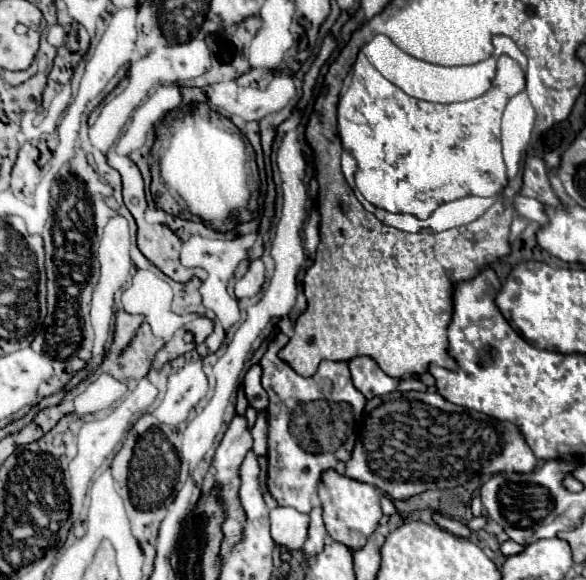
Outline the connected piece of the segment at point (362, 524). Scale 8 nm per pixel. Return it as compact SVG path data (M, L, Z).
M328 469L322 473L318 481L318 497L324 509L326 531L330 533L332 539L344 543L346 547L350 549L362 547L378 527L378 521L382 517L380 497L376 493L376 487L372 487L370 483L360 483L356 479L348 479L348 475L338 473L336 469Z

